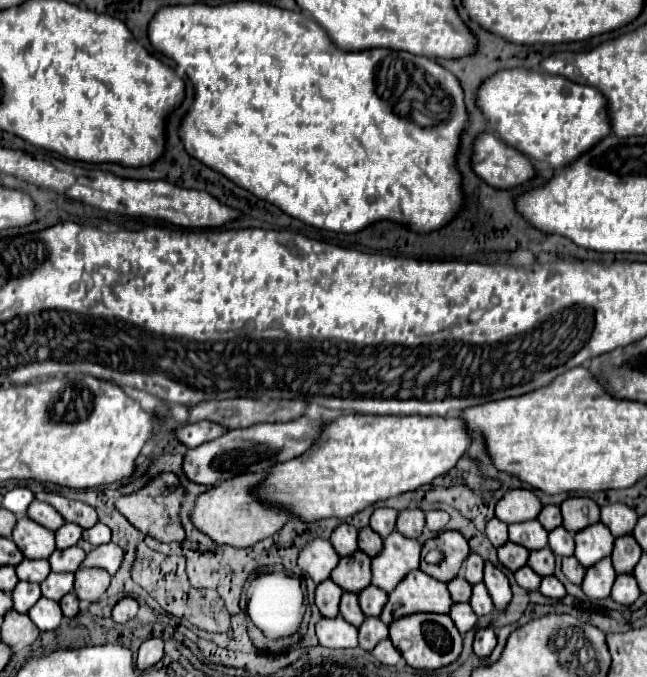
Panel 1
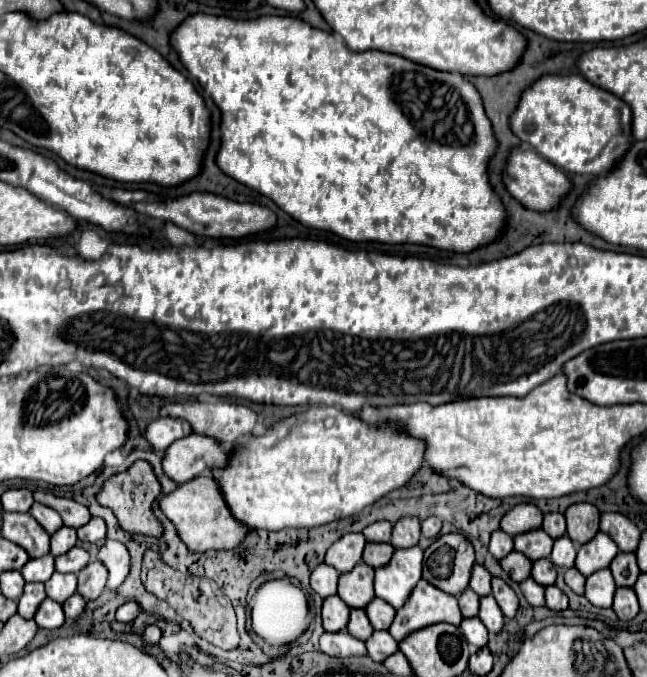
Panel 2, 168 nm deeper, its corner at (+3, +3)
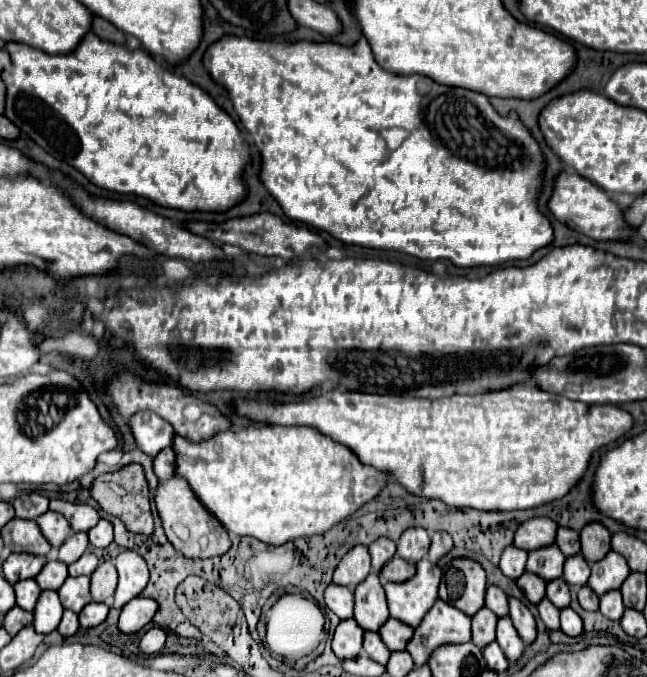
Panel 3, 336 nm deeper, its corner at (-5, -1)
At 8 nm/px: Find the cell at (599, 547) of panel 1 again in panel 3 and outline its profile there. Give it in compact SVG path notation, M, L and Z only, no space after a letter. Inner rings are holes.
M609 551L605 555L605 559L591 565L591 577L589 577L587 585L601 597L613 589L619 589L629 573L631 571L629 571L625 559L621 555L617 555L615 551Z

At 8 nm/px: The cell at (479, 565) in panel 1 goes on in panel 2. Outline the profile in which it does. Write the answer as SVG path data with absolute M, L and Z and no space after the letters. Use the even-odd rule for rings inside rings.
M475 563L475 565L473 565L473 575L471 575L469 587L471 587L479 597L489 595L489 593L491 593L491 573L489 573L483 565Z

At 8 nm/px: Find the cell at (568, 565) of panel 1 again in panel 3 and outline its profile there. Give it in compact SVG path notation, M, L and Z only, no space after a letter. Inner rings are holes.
M587 585L579 589L579 605L585 611L597 611L599 609L599 599L597 599L597 595Z

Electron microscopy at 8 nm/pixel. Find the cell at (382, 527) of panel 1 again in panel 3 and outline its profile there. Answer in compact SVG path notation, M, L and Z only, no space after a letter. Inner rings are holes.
M377 539L375 543L369 545L369 555L371 555L371 565L375 573L381 573L381 567L395 557L395 543L391 539Z

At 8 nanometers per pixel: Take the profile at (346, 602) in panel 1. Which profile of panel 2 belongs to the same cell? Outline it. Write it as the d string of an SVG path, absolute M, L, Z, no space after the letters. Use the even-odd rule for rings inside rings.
M351 609L347 631L353 637L361 639L361 641L365 641L373 633L373 627L371 627L371 623L369 623L369 619L367 619L367 615L365 615L363 609Z

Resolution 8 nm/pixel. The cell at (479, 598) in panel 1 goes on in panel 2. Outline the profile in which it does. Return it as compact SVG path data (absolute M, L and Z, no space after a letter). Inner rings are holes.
M485 595L485 599L479 599L481 607L479 607L479 619L483 621L483 625L491 631L491 633L499 633L503 627L503 613L497 605L497 601L493 599L493 595Z

